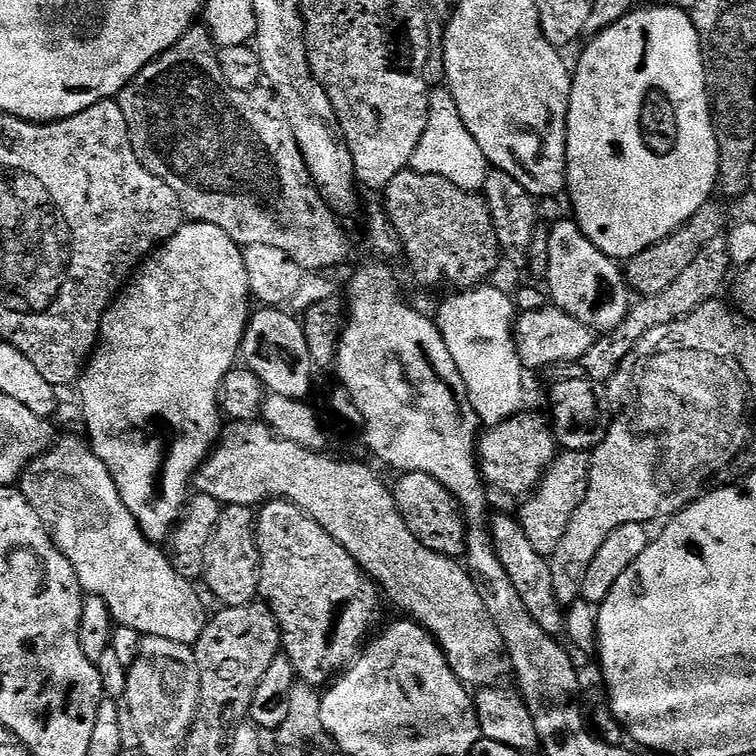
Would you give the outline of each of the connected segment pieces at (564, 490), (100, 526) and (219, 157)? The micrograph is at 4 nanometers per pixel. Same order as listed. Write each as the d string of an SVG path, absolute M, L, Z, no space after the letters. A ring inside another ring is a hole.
M561 451L556 460L549 466L548 473L540 479L540 485L523 501L518 519L526 538L530 538L530 546L540 556L551 557L552 552L562 542L562 534L566 534L566 526L570 526L570 518L574 518L574 510L582 506L582 498L586 498L590 466L589 453Z
M64 436L60 440L59 437L44 455L29 462L20 474L18 487L26 502L38 510L61 554L74 566L74 574L78 574L85 593L100 596L117 625L129 627L141 637L170 638L195 646L206 623L206 607L200 601L200 592L192 589L195 588L193 581L182 578L174 570L171 559L144 537L140 523L126 510L126 502L122 502L122 494L118 494L110 470L96 457L87 439Z
M194 26L190 30L186 30L186 34L182 34L182 38L178 38L178 42L174 42L174 46L170 46L170 50L166 50L158 59L150 61L120 91L118 103L122 114L126 114L126 126L134 154L138 154L138 162L142 162L142 166L146 166L146 170L150 170L150 174L162 178L162 182L166 182L166 186L170 186L170 190L174 190L174 194L178 194L180 205L184 208L184 215L189 221L218 226L218 230L226 230L226 234L230 234L232 241L244 248L275 246L278 250L286 250L286 254L290 254L290 258L294 258L294 262L298 262L298 266L308 274L320 274L328 270L324 268L336 268L348 256L348 236L344 233L343 226L340 225L341 217L332 211L331 206L321 198L320 192L316 189L312 175L308 173L308 167L302 158L302 150L298 150L294 130L290 130L286 110L282 110L282 102L271 90L260 91L239 92L231 88L222 78L220 57L212 35L208 32L207 27Z

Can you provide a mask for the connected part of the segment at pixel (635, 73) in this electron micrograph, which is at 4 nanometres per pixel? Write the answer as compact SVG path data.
M637 7L627 12L622 19L614 22L606 30L602 30L597 36L587 41L584 53L580 61L574 64L574 75L572 78L572 93L568 103L568 137L566 138L566 158L568 159L568 183L566 185L566 196L572 199L571 215L576 225L606 254L614 261L627 262L633 256L642 254L650 246L662 242L674 230L678 230L702 206L713 199L718 188L720 175L718 174L718 142L716 131L712 125L712 110L708 103L708 87L706 86L706 74L704 73L704 59L700 49L698 30L694 26L691 15L683 8L657 8Z

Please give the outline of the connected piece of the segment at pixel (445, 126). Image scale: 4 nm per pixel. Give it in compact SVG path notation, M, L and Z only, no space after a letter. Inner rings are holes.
M447 87L429 91L428 105L430 118L426 118L426 134L422 134L422 142L418 142L418 150L414 150L411 171L422 174L438 174L438 178L446 178L446 182L454 182L467 192L479 193L490 171L486 154L482 154L482 146L474 142L474 134L466 130L466 122L462 122L462 114L458 114L458 102L454 102Z

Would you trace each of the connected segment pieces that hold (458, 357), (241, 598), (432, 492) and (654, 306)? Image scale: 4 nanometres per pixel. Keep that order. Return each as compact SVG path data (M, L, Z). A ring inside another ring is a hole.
M508 302L508 304L444 304L440 308L440 313L435 313L434 316L446 342L446 350L450 350L450 358L454 358L458 374L462 374L462 382L468 391L468 401L476 411L476 419L488 428L506 422L511 416L518 415L526 408L524 404L526 369L518 358L514 335L514 321L517 315L518 309L515 303Z
M223 505L220 509L218 526L212 535L208 547L208 557L202 577L207 591L215 596L223 607L246 606L253 603L258 596L258 580L254 569L259 565L260 552L256 549L254 531L254 512L246 506Z
M405 472L394 484L396 509L402 514L406 526L410 526L410 534L418 538L422 546L434 550L443 556L460 558L466 552L466 525L462 509L453 496L430 474L421 472Z
M724 236L704 244L702 250L698 250L698 258L694 258L694 262L690 262L690 266L686 266L682 275L670 286L666 286L662 294L637 299L637 304L635 301L629 307L628 317L615 330L601 335L596 344L590 346L587 354L578 361L579 367L584 367L583 375L590 380L608 381L618 370L620 363L628 357L630 350L634 350L637 342L646 334L650 334L650 330L686 318L694 314L698 306L717 299L721 295L719 292L724 288L724 279L727 278L728 271L733 271L733 268L728 242Z

